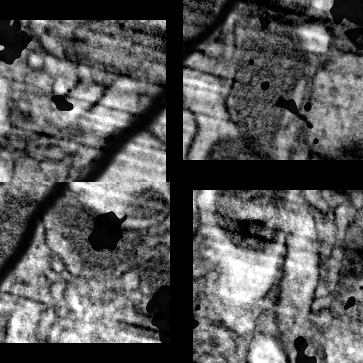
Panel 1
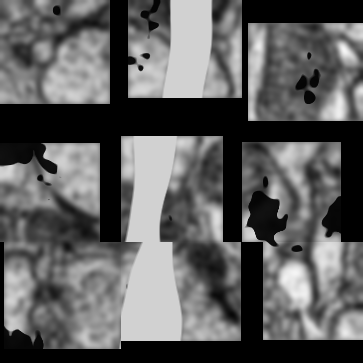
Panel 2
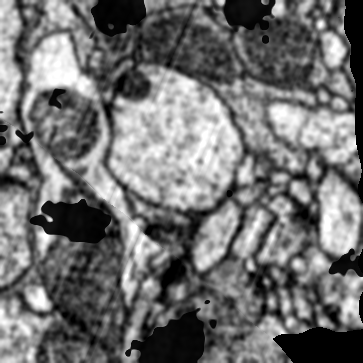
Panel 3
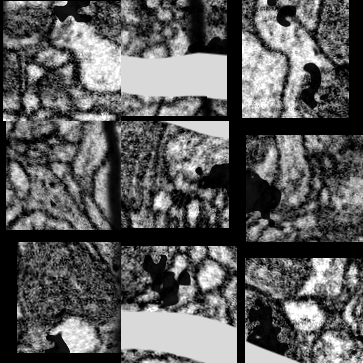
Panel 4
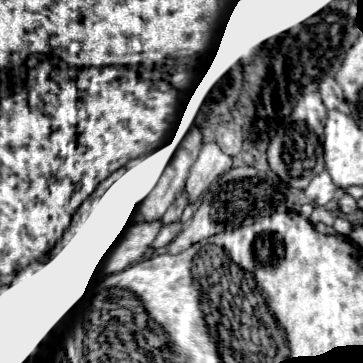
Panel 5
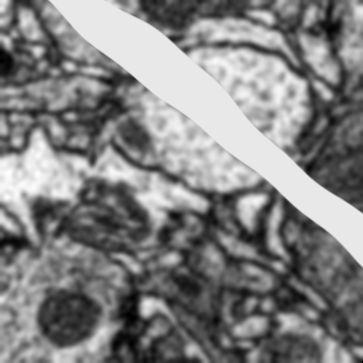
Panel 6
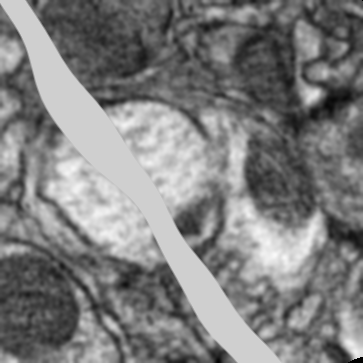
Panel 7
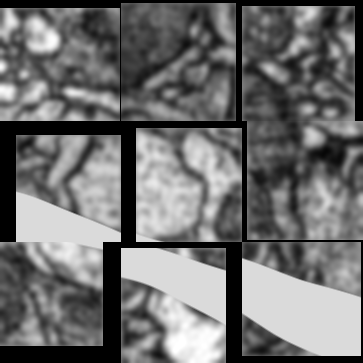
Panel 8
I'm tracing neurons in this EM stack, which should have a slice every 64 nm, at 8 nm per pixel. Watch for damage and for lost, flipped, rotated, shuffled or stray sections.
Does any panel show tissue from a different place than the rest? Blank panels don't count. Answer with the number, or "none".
5

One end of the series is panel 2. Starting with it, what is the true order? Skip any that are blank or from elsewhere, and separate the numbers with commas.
2, 3, 1, 4, 8, 7, 6

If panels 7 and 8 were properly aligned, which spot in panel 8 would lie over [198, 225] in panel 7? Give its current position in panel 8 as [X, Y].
[125, 294]

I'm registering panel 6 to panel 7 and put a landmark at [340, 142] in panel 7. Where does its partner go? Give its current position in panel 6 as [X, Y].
[89, 302]

